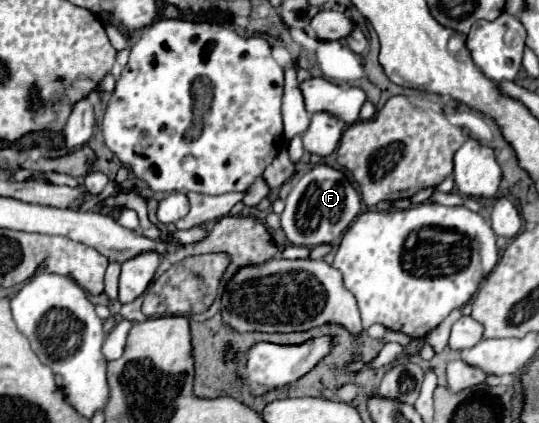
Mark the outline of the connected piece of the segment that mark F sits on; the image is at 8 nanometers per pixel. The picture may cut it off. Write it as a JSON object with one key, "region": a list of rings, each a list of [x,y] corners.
{"region":[[[314,165],[306,175],[302,175],[284,203],[286,207],[280,213],[282,229],[292,245],[304,245],[304,247],[334,243],[336,237],[360,213],[362,207],[360,195],[346,179],[346,175],[328,165]]]}

